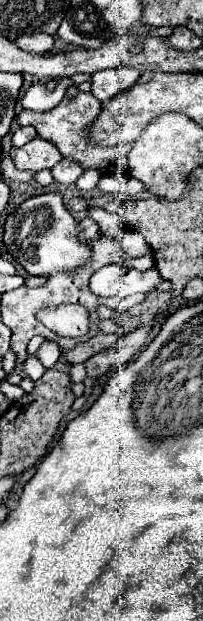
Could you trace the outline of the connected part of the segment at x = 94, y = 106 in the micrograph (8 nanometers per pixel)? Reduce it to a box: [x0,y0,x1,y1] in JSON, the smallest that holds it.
[17,85,131,173]

